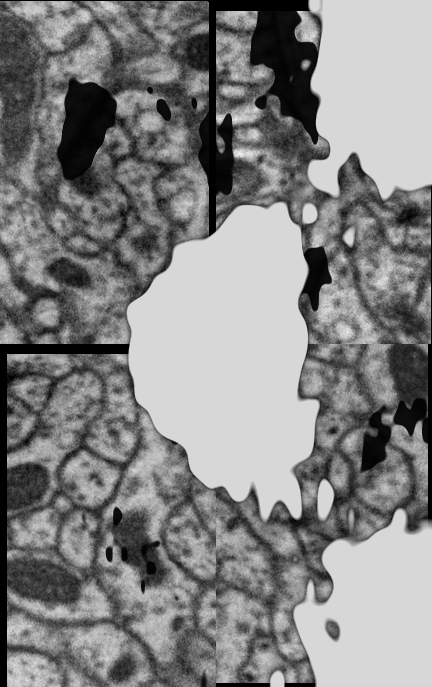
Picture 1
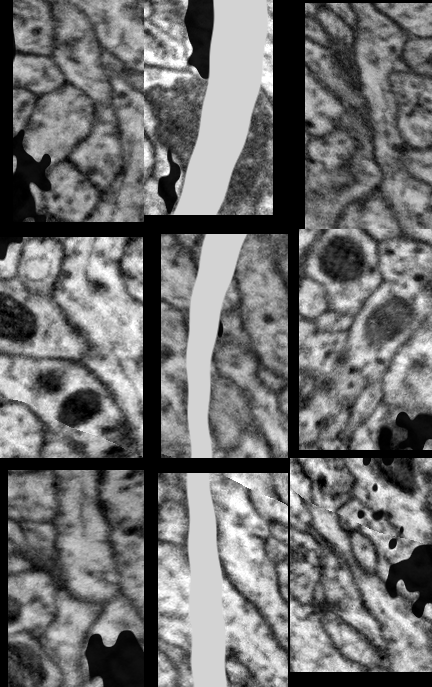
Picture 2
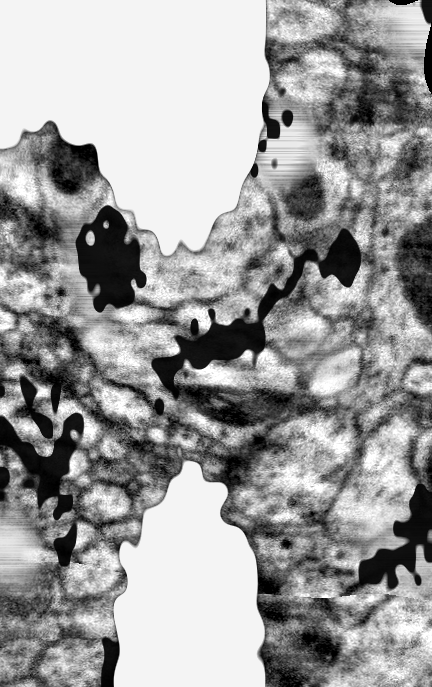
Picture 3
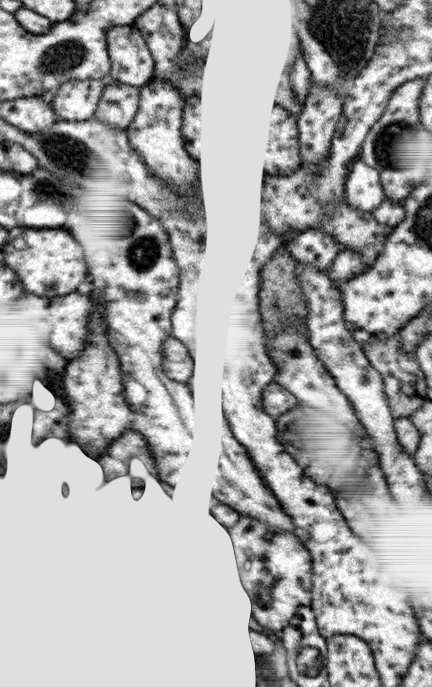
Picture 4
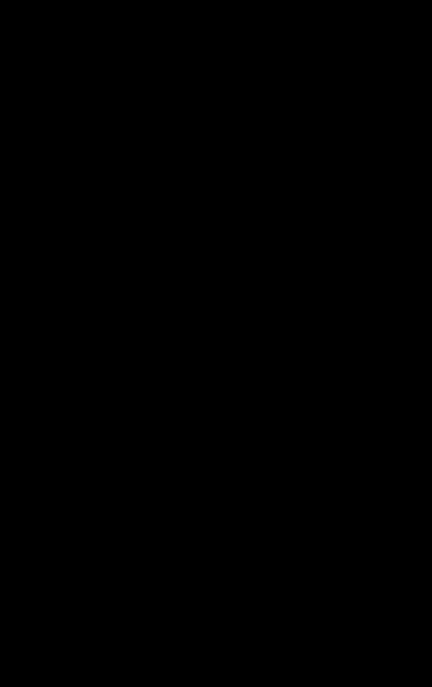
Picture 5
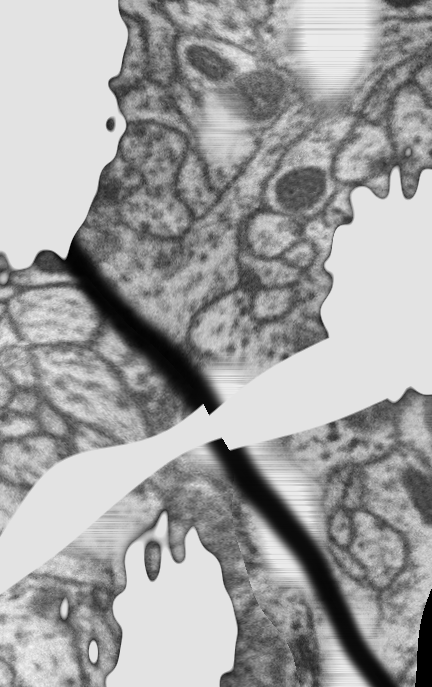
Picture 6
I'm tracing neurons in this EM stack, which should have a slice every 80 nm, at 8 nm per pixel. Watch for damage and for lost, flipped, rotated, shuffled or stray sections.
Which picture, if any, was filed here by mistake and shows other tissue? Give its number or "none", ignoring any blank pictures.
3

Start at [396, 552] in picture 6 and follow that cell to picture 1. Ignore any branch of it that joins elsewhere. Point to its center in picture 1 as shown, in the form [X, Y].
[381, 479]

